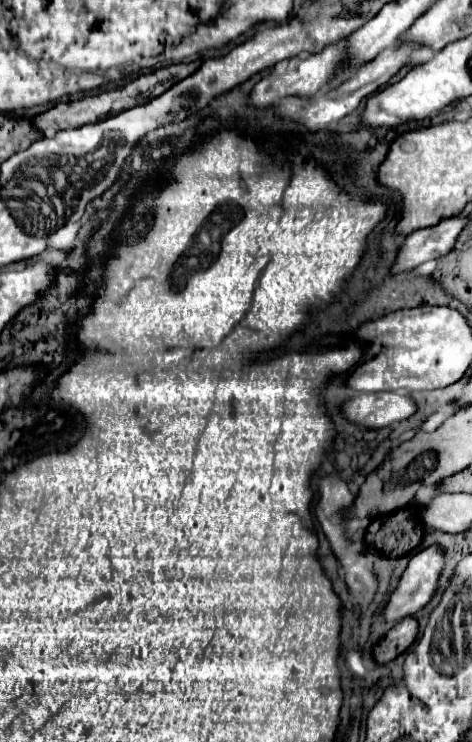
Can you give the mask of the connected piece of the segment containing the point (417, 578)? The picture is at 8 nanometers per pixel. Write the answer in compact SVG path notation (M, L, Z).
M428 547L416 553L410 559L398 587L390 593L382 609L384 621L398 623L400 619L410 617L420 607L424 607L438 585L442 567L444 567L444 553L440 547Z

